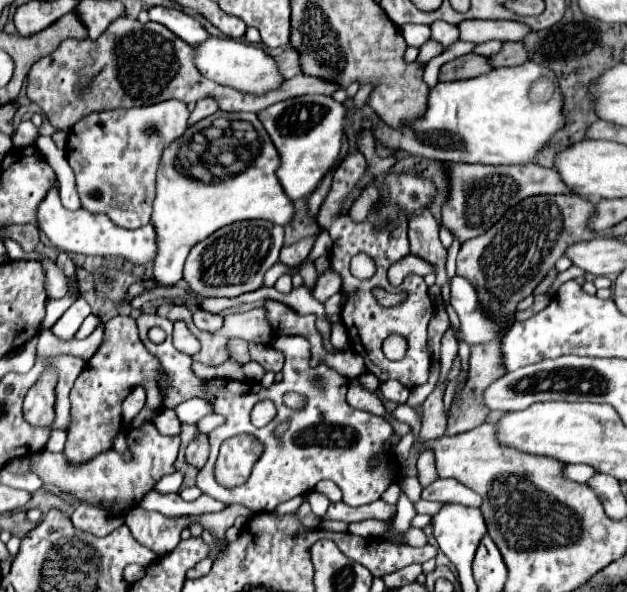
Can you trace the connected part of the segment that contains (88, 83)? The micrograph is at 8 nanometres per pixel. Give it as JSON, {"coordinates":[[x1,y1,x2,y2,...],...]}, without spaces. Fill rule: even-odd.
{"coordinates":[[121,16,119,20,111,22,111,26,99,36,99,40,73,38,69,40,69,56,61,54,55,62,39,64,39,70,37,66,33,66,31,76,27,76,27,96,43,110,55,130,69,132,75,122,91,112,151,106,171,98,185,104,203,98,215,98,221,110,259,112,287,98,297,98,303,94,333,94,341,88,335,82,299,74,291,80,285,80,279,92,269,92,267,96,243,96,243,92,235,92,233,88,225,88,207,80,197,70,193,56,195,48,175,36,167,26,159,22,141,24,137,18],[61,74,67,74,69,78,63,78,63,84,59,88]]}

